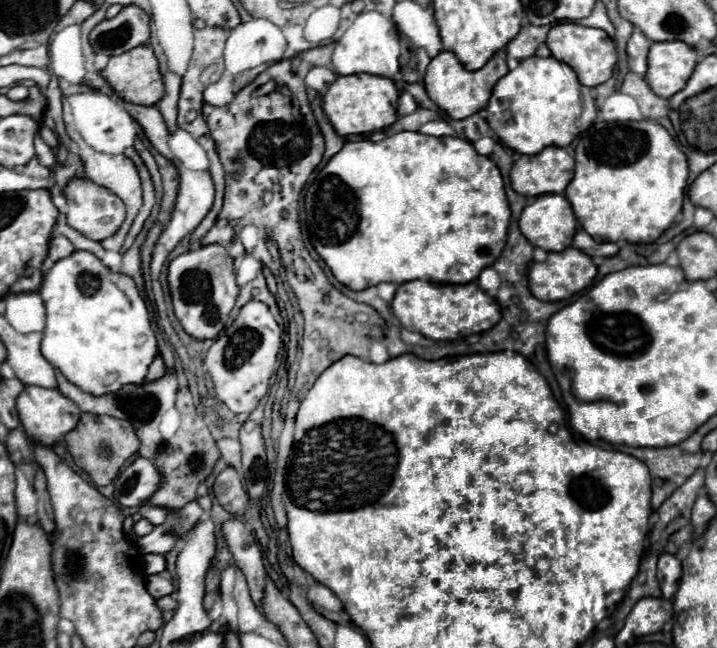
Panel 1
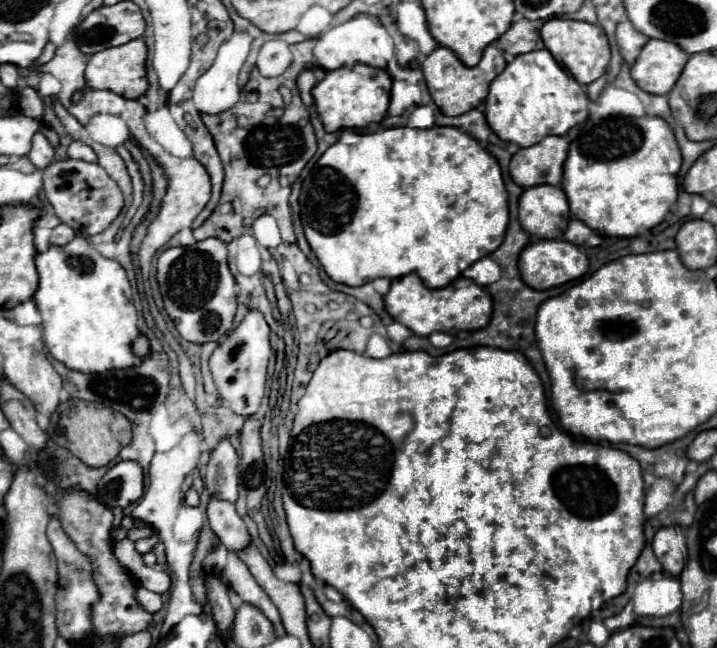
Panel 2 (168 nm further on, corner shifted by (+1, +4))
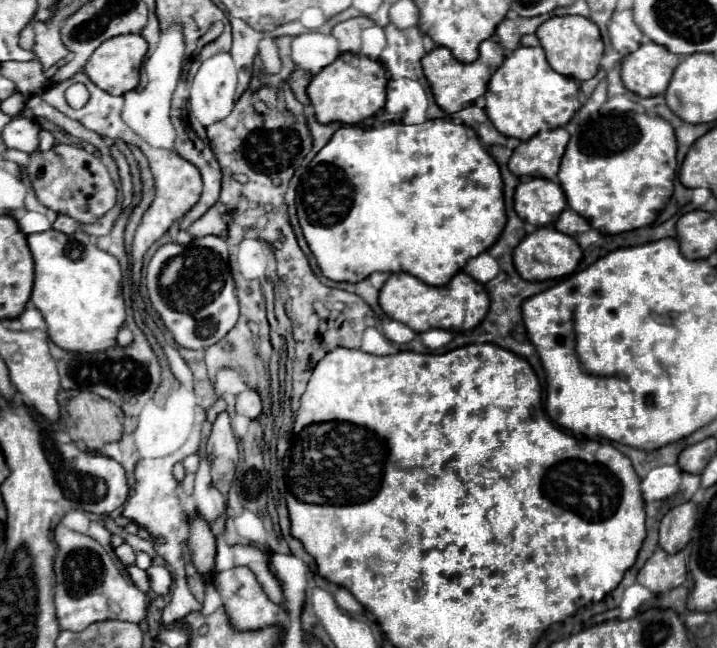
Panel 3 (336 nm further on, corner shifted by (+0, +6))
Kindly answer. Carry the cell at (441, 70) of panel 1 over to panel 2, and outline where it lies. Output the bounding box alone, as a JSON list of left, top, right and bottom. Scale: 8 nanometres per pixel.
[422,44,506,116]

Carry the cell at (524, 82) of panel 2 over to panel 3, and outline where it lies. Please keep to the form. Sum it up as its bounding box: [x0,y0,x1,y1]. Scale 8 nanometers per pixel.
[485,46,579,140]

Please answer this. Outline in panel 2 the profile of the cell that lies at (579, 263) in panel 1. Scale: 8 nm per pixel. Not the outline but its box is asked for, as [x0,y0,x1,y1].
[520,240,588,290]

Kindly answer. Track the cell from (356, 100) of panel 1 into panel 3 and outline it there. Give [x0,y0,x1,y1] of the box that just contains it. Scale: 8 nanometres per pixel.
[307,52,387,124]

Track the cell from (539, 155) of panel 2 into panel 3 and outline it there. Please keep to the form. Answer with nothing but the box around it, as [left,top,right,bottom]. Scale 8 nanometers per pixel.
[509,128,569,180]

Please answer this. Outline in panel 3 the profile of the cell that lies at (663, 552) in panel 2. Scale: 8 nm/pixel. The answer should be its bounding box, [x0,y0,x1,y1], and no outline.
[659,500,695,554]

